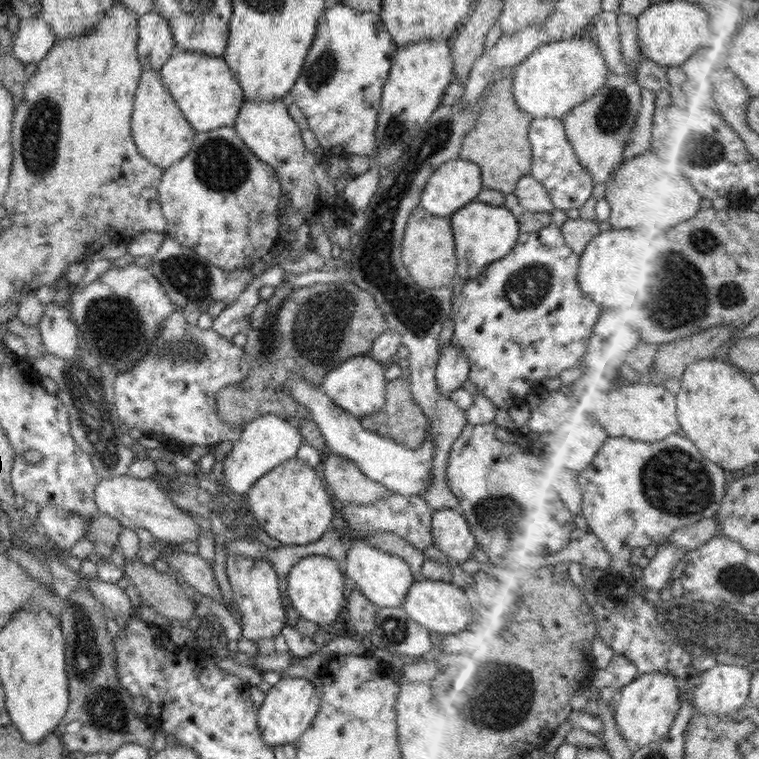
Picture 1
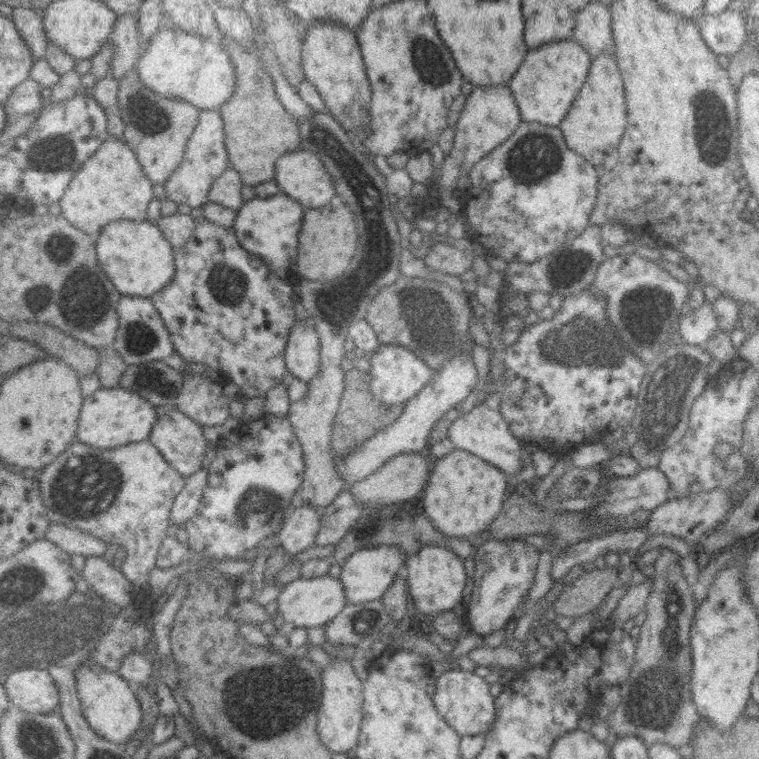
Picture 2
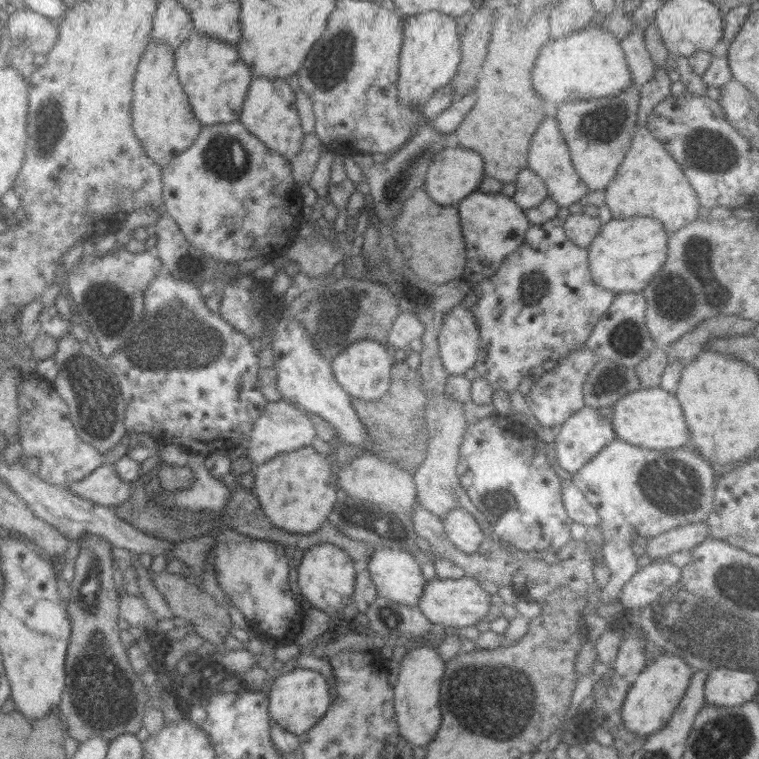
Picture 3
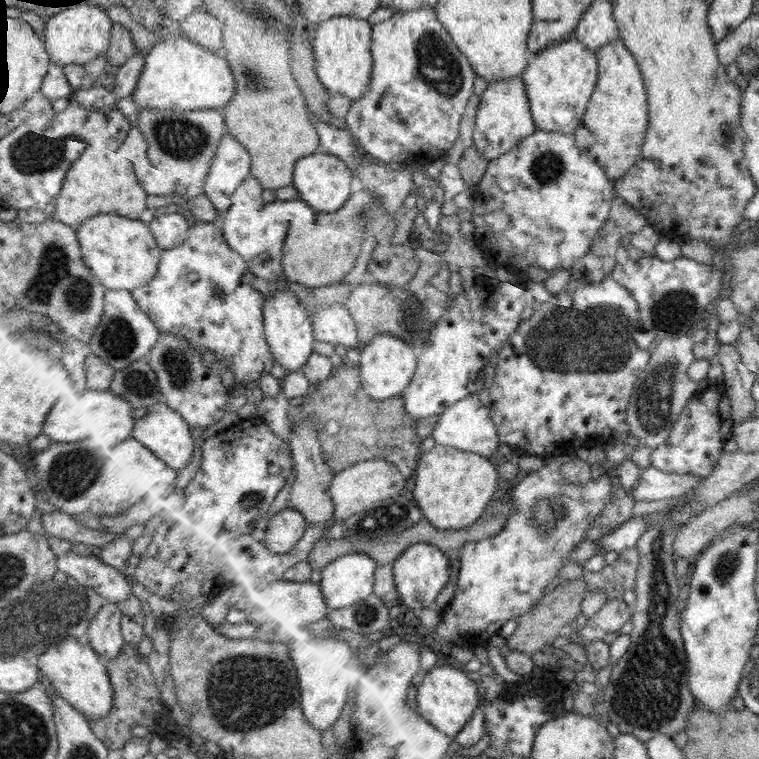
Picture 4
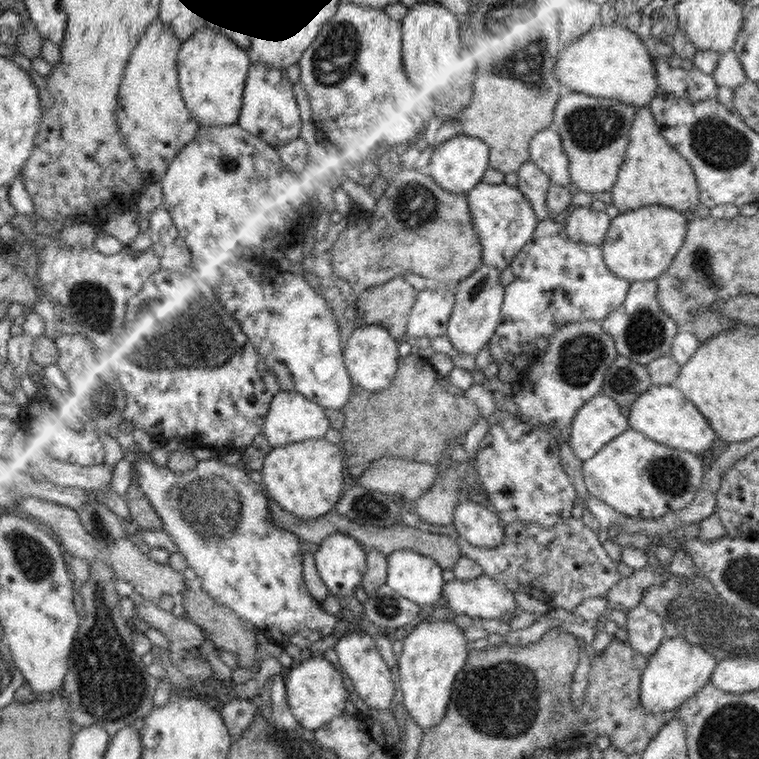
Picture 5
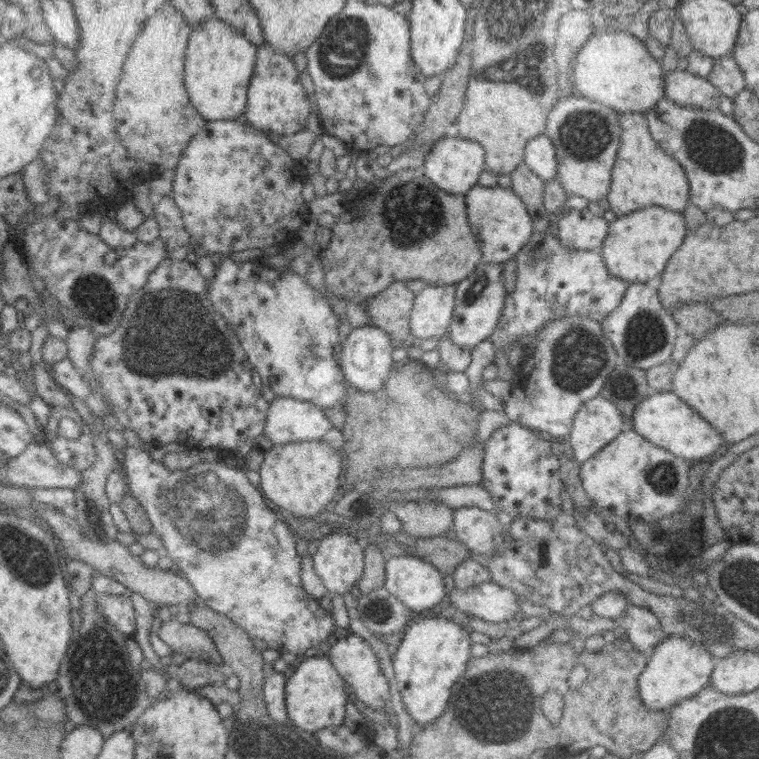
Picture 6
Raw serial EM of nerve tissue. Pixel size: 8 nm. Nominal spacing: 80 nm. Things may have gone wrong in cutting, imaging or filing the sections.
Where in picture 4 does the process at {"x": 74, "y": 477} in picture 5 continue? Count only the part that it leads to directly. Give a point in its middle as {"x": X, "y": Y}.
{"x": 653, "y": 486}

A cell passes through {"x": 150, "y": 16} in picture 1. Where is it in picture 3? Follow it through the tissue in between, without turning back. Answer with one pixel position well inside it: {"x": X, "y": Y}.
{"x": 172, "y": 25}

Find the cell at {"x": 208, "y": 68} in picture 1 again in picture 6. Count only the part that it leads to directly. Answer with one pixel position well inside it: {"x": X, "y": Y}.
{"x": 219, "y": 61}

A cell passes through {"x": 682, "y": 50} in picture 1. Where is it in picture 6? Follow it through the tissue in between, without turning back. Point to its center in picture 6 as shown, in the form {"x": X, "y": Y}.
{"x": 712, "y": 22}

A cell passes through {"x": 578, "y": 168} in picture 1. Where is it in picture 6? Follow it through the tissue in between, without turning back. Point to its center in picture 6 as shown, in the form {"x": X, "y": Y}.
{"x": 541, "y": 157}

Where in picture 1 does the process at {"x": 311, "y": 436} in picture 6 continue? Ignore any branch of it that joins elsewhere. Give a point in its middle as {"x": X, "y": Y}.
{"x": 267, "y": 442}

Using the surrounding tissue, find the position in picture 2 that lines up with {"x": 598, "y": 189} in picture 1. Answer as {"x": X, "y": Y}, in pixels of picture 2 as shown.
{"x": 158, "y": 184}

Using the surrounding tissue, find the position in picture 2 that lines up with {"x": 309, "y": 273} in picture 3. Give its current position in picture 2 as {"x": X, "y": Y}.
{"x": 449, "y": 273}

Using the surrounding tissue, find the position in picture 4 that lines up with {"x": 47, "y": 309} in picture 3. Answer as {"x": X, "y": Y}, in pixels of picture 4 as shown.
{"x": 728, "y": 319}

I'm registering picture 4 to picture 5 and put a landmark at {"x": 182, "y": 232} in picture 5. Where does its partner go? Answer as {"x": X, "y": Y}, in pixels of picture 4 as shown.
{"x": 588, "y": 237}

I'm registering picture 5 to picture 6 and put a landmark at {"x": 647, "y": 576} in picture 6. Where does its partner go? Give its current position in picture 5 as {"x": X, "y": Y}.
{"x": 652, "y": 571}

